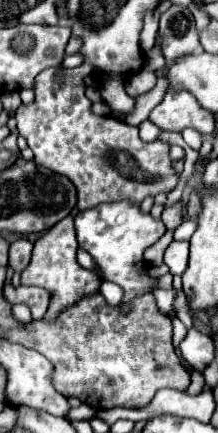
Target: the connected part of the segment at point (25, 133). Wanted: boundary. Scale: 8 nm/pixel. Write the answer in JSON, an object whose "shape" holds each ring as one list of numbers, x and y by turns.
{"shape":[[81,64,79,68,63,68,59,74,55,68,41,72,35,80,35,102,25,106,21,104,17,118,17,132,27,140,28,147,35,152,35,162,43,168,67,176,77,188,77,208,87,210,101,202,125,200,131,204,141,204,147,196,169,194,179,184,179,174,175,172,169,160,169,146,155,142,141,142,137,126,129,126,113,116,97,116,91,110,91,102,85,96,83,78,89,76,95,68,91,64]]}

